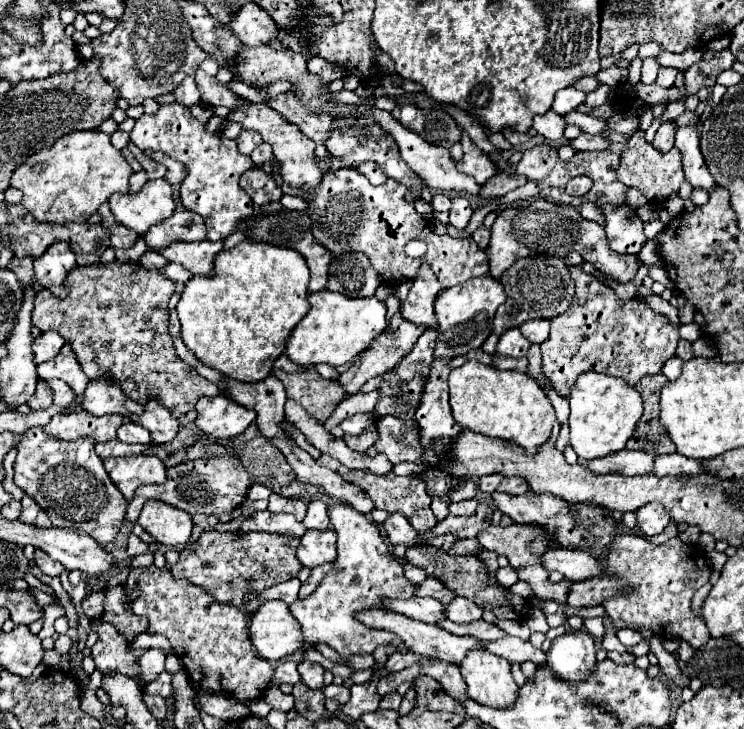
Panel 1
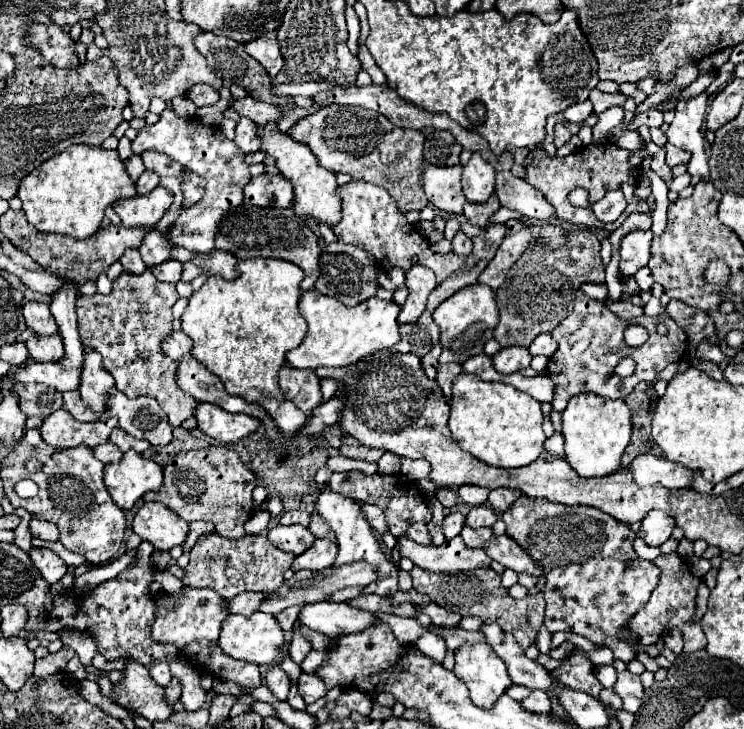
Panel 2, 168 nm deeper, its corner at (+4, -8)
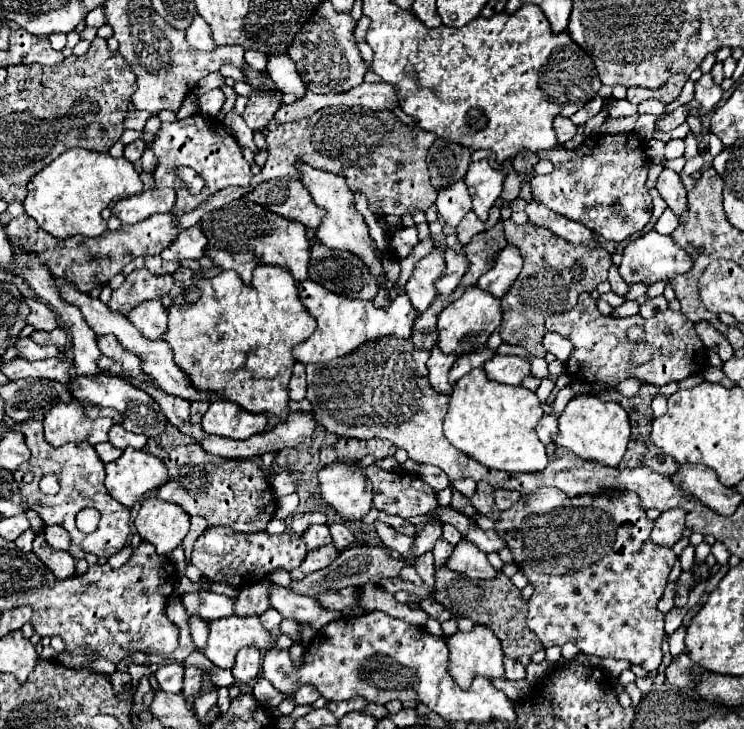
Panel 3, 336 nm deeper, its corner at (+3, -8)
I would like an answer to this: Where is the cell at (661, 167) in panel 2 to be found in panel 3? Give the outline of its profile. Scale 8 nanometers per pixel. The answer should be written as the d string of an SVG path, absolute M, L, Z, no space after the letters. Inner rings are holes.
M663 168L663 172L659 174L657 180L657 190L661 194L661 198L667 202L667 206L681 216L681 212L685 210L685 200L687 200L687 190L681 184L681 178L677 172Z

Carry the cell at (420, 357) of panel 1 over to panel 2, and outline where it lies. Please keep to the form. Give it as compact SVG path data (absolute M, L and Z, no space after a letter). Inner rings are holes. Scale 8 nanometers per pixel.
M436 344L424 358L422 358L422 368L424 368L424 372L426 372L426 376L428 378L436 378L436 368L438 368L438 356L442 354L442 346L440 344Z

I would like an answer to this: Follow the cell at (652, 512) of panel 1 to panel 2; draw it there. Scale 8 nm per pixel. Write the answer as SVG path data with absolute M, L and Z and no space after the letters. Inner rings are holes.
M652 510L642 520L642 526L640 526L638 536L648 546L662 546L670 538L670 534L672 534L674 528L676 528L676 522L674 522L672 516L668 516L662 510Z

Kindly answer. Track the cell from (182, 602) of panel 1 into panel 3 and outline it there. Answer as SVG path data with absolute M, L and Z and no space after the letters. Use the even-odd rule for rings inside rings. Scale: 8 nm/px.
M245 648L237 654L231 672L235 676L235 682L249 684L251 680L259 678L259 668L261 668L261 652L257 648Z

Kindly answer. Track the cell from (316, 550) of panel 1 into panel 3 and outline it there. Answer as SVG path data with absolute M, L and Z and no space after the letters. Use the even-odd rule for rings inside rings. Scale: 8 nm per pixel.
M333 544L309 550L307 556L305 556L305 560L301 562L301 566L297 566L295 570L291 570L291 578L293 580L303 580L307 574L329 566L337 558L337 554L339 554L339 550Z

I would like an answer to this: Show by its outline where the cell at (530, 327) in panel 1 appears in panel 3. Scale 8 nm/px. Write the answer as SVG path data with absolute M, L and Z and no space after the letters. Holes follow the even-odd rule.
M547 332L543 336L543 346L545 346L547 352L551 352L561 362L565 362L569 358L571 350L573 350L573 344L569 340L565 340L563 336L555 334L555 332Z

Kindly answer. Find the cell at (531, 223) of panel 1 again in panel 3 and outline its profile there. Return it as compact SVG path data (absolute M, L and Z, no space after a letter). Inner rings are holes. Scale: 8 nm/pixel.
M507 244L503 248L503 252L499 252L495 266L479 278L477 286L491 292L497 298L501 298L511 288L515 278L519 276L521 266L523 266L523 260L521 260L519 248Z

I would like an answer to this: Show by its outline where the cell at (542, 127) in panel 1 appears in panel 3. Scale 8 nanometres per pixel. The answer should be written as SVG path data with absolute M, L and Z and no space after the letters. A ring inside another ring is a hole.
M557 116L555 118L555 130L557 130L557 142L561 146L577 134L577 126L569 118L565 118L565 116Z

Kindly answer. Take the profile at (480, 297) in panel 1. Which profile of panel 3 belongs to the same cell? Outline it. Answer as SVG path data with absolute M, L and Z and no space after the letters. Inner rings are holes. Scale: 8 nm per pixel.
M469 286L459 300L443 308L439 314L437 330L439 330L439 342L437 346L441 348L443 354L469 354L475 352L477 348L485 346L489 336L499 328L501 324L501 306L499 300L491 292L483 292L479 286Z

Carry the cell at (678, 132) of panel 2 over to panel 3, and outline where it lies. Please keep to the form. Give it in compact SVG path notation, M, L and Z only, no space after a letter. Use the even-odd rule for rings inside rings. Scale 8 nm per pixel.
M703 74L697 82L695 82L695 102L699 104L697 106L697 112L699 112L699 118L705 120L707 114L719 104L721 96L723 96L723 90L719 84L715 84L711 80L711 74Z

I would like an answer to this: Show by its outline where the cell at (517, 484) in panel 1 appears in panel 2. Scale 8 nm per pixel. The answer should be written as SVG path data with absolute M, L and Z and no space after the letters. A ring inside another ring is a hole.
M496 488L496 490L490 490L488 506L492 506L496 512L504 512L504 510L508 510L520 496L522 496L522 492L520 492L520 490L514 490L514 488Z

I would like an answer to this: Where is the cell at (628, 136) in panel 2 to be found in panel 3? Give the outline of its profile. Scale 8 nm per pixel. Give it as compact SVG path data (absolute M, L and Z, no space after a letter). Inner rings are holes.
M665 210L665 212L661 214L661 218L657 220L657 224L655 224L655 230L657 230L659 234L671 234L671 232L677 228L677 224L679 224L679 218L677 218L673 212Z

